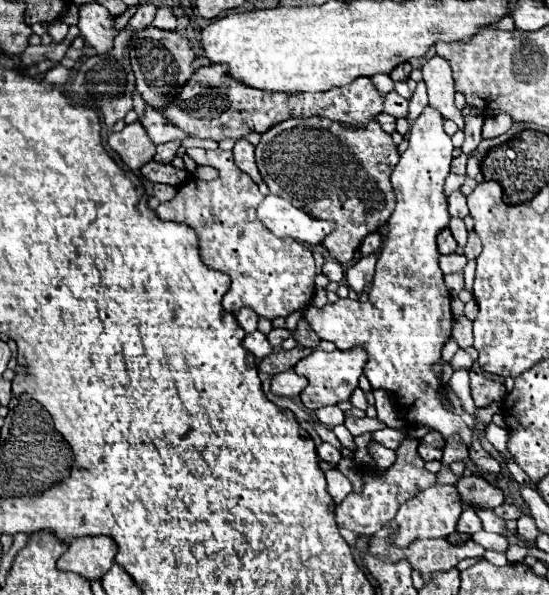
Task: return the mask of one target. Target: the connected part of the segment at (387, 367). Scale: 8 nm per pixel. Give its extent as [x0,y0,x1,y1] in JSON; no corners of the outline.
[303,105,471,443]

